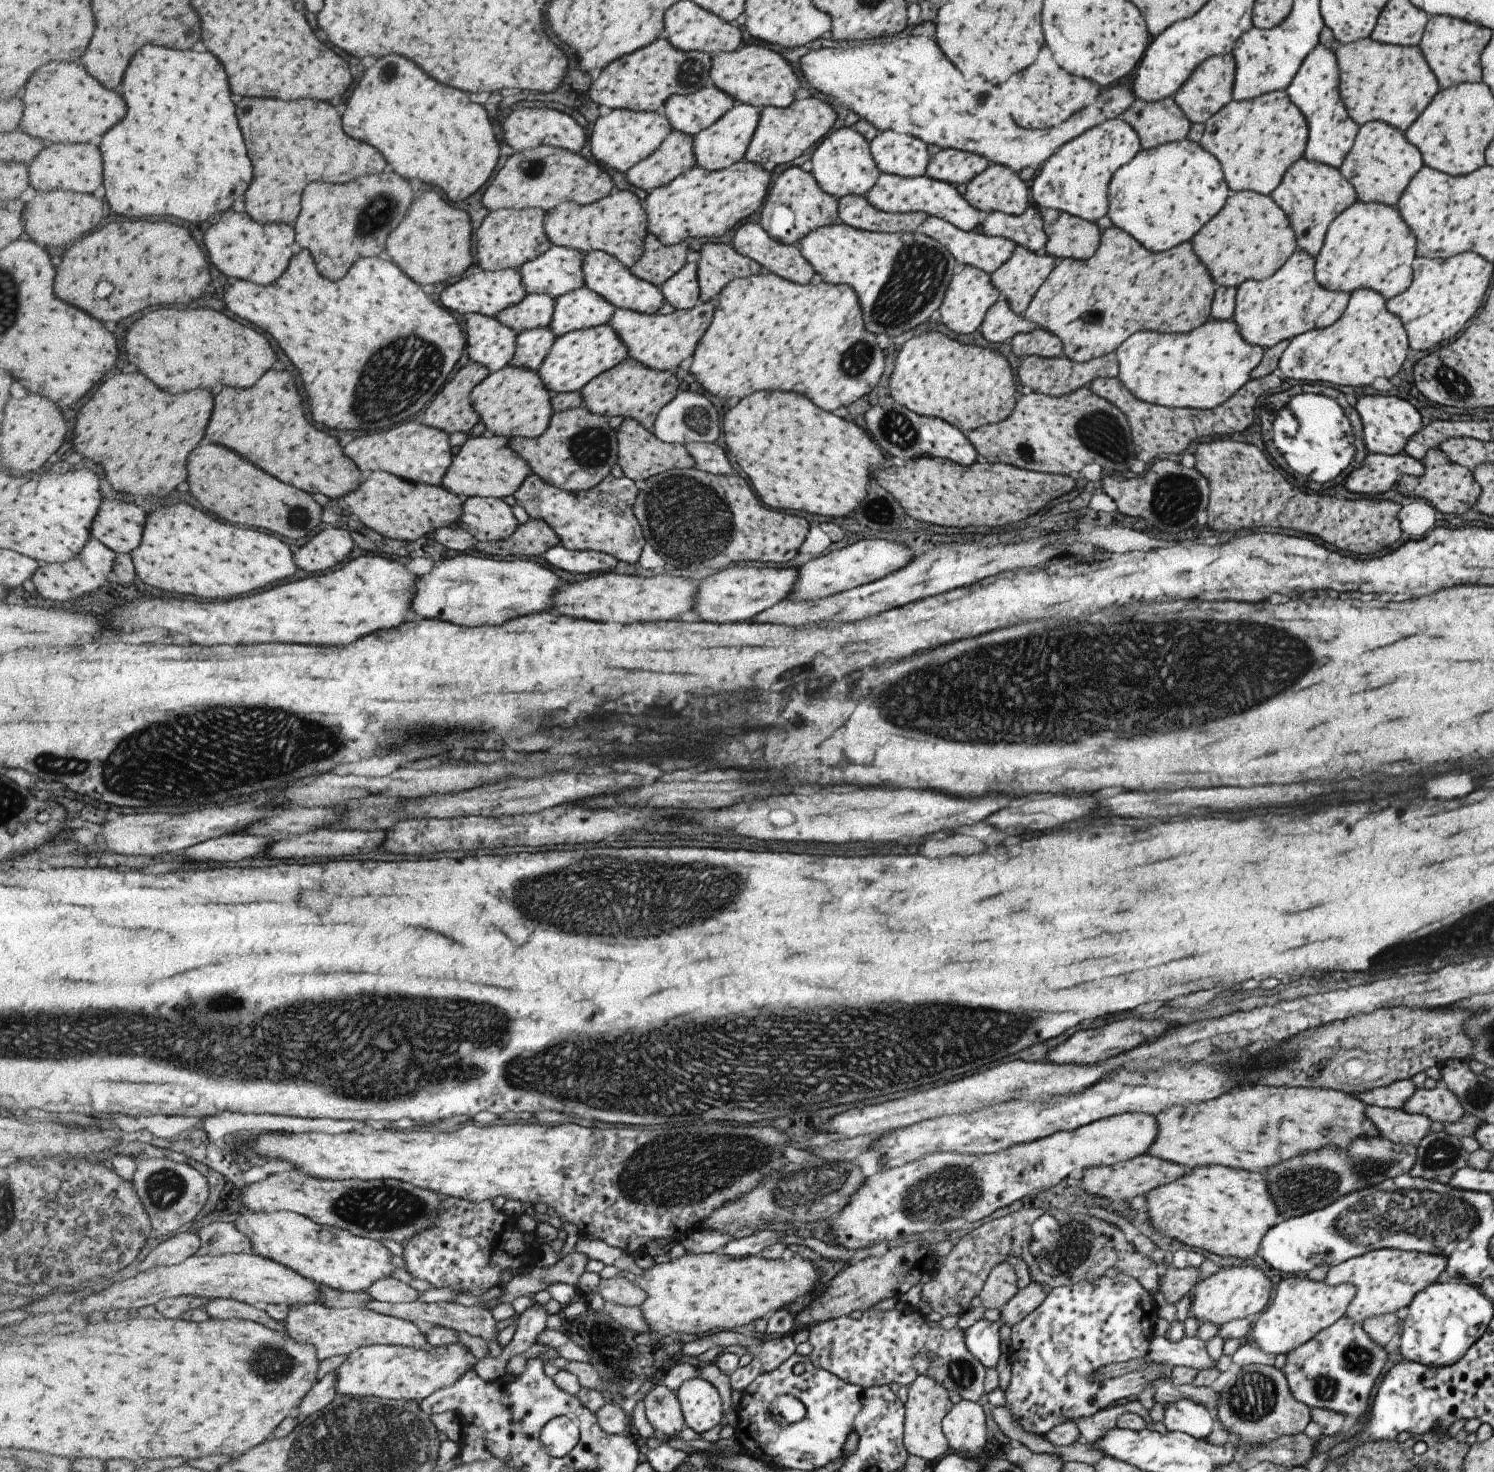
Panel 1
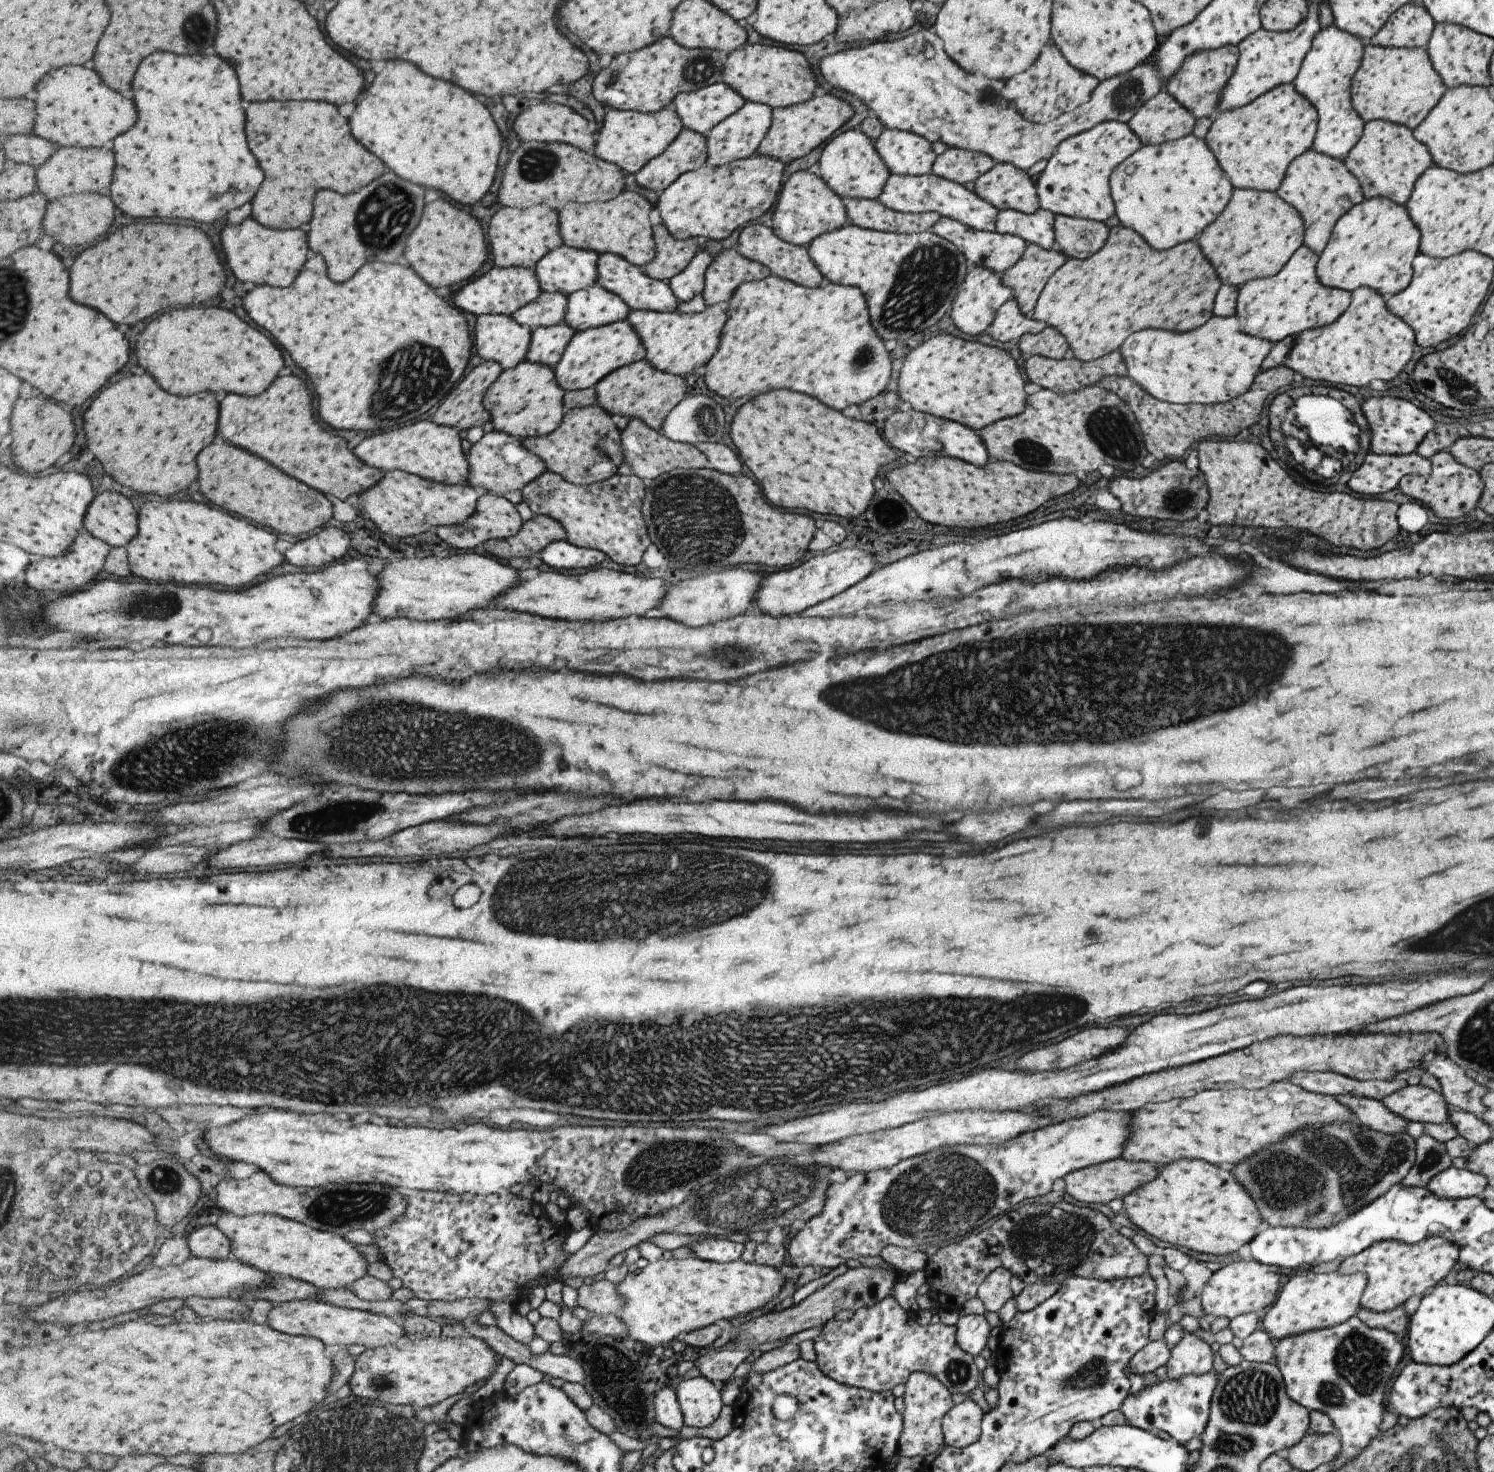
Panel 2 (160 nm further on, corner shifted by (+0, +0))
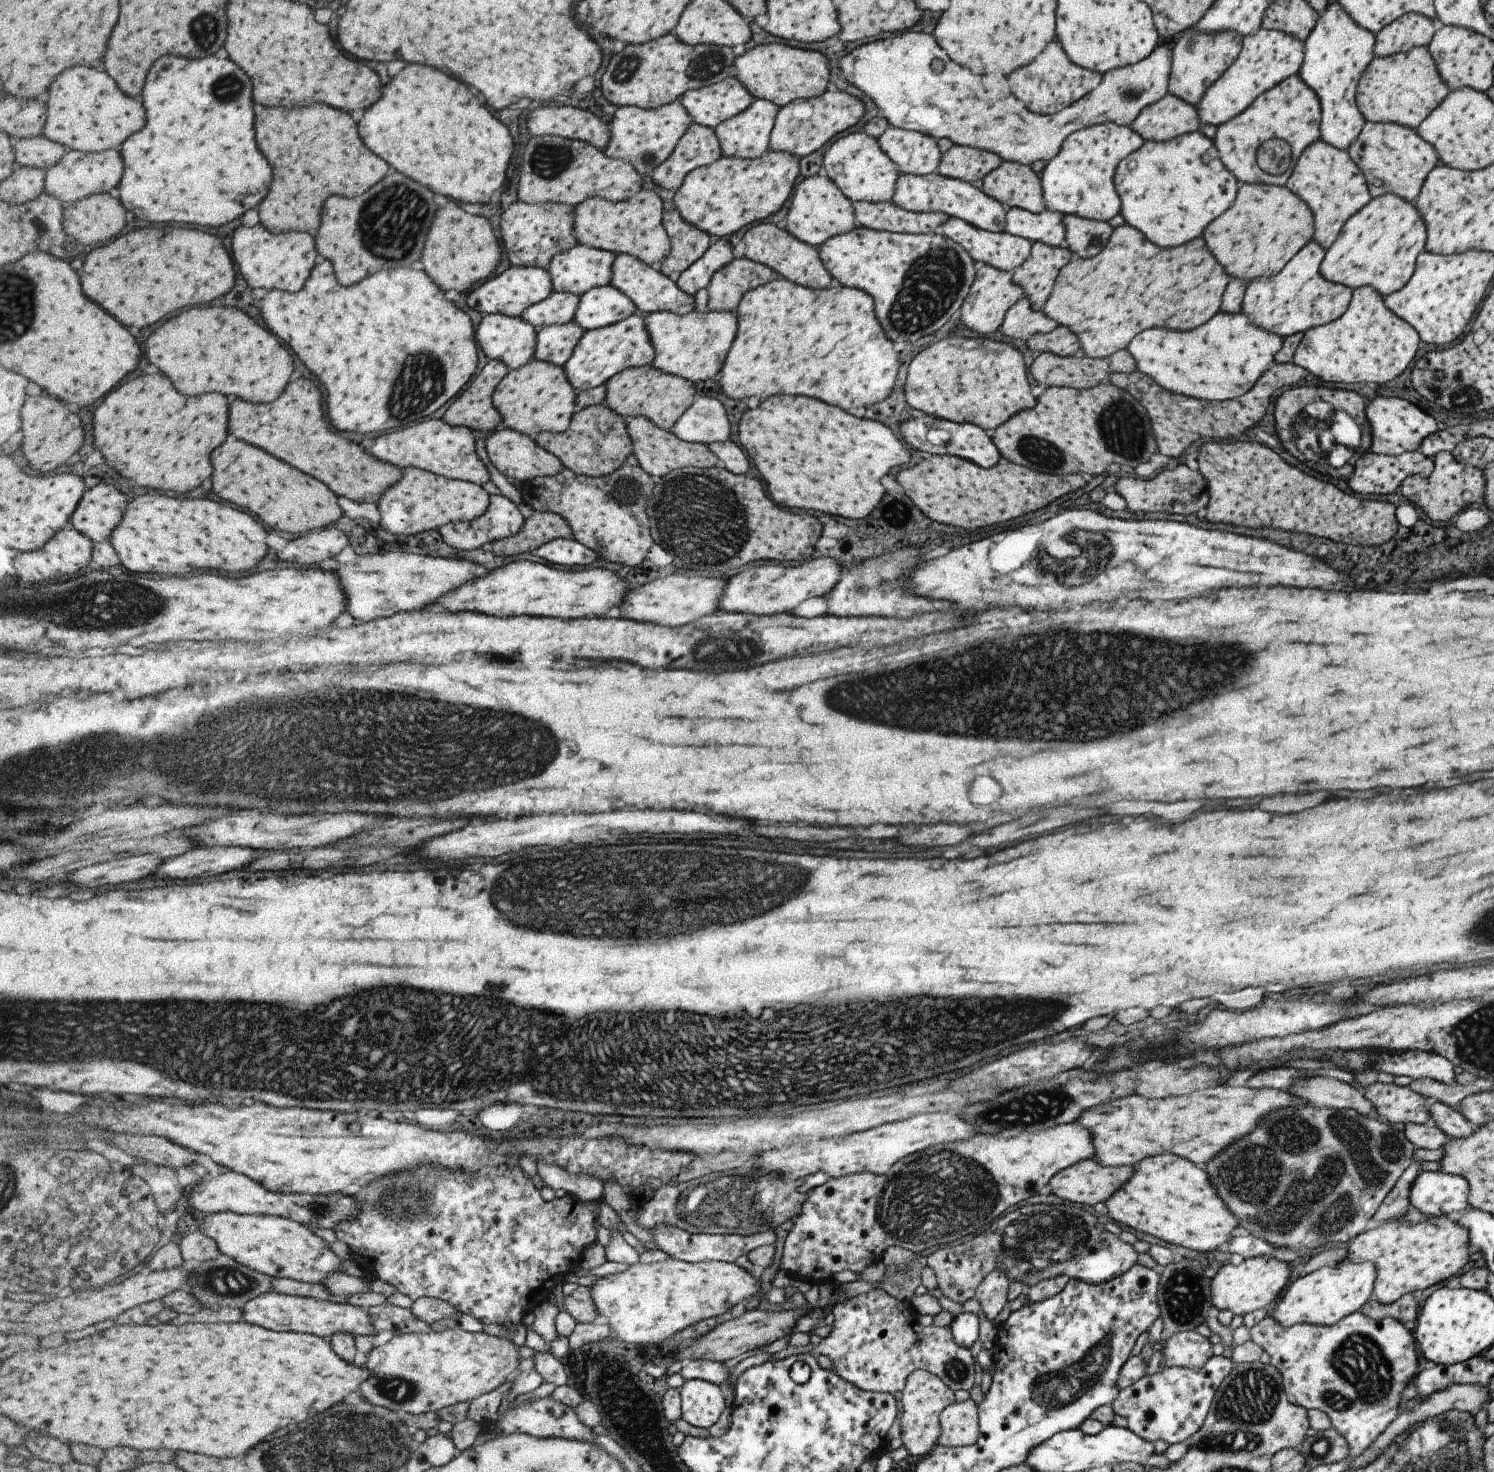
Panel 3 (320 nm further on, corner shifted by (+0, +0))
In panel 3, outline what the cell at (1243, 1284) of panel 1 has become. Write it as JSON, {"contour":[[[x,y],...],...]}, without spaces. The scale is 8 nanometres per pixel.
{"contour":[[[1261,1255],[1243,1259],[1237,1266],[1227,1263],[1222,1265],[1210,1282],[1212,1305],[1218,1310],[1229,1310],[1233,1315],[1246,1315],[1251,1311],[1267,1307],[1279,1296],[1289,1280],[1287,1263],[1271,1255]]]}

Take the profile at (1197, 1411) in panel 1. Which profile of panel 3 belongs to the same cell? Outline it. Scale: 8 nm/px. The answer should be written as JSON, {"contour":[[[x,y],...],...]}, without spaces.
{"contour":[[[1211,1355],[1200,1367],[1163,1367],[1154,1374],[1144,1374],[1133,1384],[1119,1389],[1110,1402],[1114,1416],[1112,1424],[1130,1430],[1144,1441],[1184,1442],[1199,1430],[1215,1389],[1232,1368],[1231,1358]]]}

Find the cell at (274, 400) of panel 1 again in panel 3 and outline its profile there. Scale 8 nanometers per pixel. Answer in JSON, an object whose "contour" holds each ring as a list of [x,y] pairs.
{"contour":[[[309,378],[291,382],[291,388],[287,388],[287,392],[275,404],[251,404],[245,400],[233,402],[231,434],[259,448],[267,448],[267,452],[271,452],[273,456],[279,456],[291,466],[323,480],[333,492],[339,492],[339,496],[353,498],[355,502],[377,504],[379,498],[404,475],[404,469],[371,456],[367,450],[341,436],[329,424],[323,410],[323,392]]]}

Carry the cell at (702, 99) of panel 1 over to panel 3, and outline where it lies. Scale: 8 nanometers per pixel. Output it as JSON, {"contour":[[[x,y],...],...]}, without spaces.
{"contour":[[[735,76],[700,89],[691,89],[682,96],[681,102],[695,123],[716,129],[727,119],[746,111],[754,99]]]}

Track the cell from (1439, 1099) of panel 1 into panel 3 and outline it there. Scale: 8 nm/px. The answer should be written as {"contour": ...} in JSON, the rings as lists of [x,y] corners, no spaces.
{"contour":[[[1372,1083],[1362,1089],[1363,1098],[1371,1103],[1377,1118],[1397,1124],[1430,1123],[1428,1106],[1430,1100],[1413,1092],[1407,1085]]]}

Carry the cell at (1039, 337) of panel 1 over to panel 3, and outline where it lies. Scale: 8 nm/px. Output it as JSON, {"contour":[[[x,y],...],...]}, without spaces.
{"contour":[[[1057,325],[1048,333],[1035,333],[1026,341],[1026,345],[1033,352],[1053,353],[1060,357],[1070,357],[1081,352],[1076,334],[1063,325]]]}

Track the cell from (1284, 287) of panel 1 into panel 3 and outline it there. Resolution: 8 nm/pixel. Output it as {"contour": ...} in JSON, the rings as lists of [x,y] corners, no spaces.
{"contour":[[[1311,239],[1302,246],[1287,264],[1270,277],[1248,281],[1242,298],[1241,313],[1256,327],[1267,329],[1281,338],[1304,333],[1311,327],[1331,322],[1341,316],[1350,302],[1352,290],[1339,283],[1331,283],[1319,272],[1324,250]]]}

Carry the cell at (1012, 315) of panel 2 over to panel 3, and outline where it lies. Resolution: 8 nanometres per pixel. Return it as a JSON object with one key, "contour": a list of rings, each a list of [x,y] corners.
{"contour":[[[1023,296],[1005,311],[998,330],[1007,338],[1027,341],[1035,333],[1051,332],[1057,325],[1053,319],[1045,316],[1041,311],[1033,310],[1029,301]]]}

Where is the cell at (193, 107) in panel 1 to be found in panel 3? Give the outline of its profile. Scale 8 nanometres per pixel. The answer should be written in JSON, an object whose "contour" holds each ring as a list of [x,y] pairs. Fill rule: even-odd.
{"contour":[[[163,56],[151,70],[151,80],[147,80],[143,96],[151,120],[147,120],[143,132],[137,132],[123,144],[127,176],[118,192],[129,212],[149,222],[225,226],[241,218],[267,196],[273,182],[273,166],[255,140],[253,82],[239,64],[217,56],[203,60]],[[213,90],[225,90],[225,102],[221,102]]]}

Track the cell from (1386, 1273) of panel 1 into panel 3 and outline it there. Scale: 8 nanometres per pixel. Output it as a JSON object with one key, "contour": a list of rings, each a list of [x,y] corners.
{"contour":[[[1446,1215],[1427,1216],[1420,1219],[1383,1221],[1381,1226],[1360,1232],[1348,1240],[1346,1257],[1353,1263],[1371,1261],[1376,1268],[1371,1298],[1381,1304],[1391,1304],[1405,1293],[1425,1290],[1453,1276],[1467,1264],[1473,1251],[1468,1232]]]}

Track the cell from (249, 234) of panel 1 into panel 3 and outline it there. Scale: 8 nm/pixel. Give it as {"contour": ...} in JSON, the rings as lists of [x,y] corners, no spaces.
{"contour":[[[266,226],[255,228],[239,228],[235,236],[235,262],[239,264],[239,272],[247,278],[253,288],[269,288],[269,290],[289,290],[299,292],[311,276],[311,270],[317,264],[317,246],[315,234],[291,231],[281,234],[272,233]]]}

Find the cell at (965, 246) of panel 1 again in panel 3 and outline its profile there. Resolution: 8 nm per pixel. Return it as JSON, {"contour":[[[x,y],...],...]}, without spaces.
{"contour":[[[949,217],[941,226],[936,228],[937,234],[954,240],[967,254],[974,260],[983,262],[985,265],[992,266],[1000,271],[1011,272],[1018,267],[1030,253],[1033,242],[1023,237],[1018,237],[1005,231],[994,233],[986,231],[961,219]]]}

